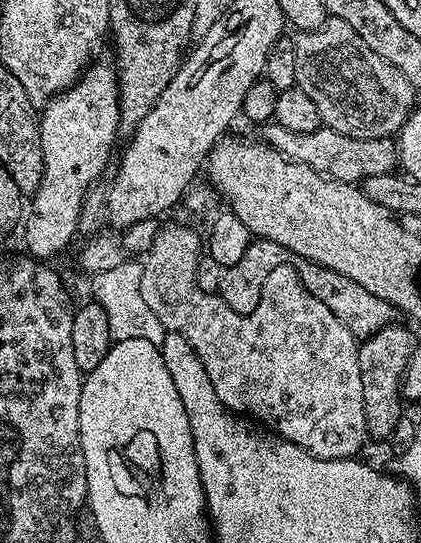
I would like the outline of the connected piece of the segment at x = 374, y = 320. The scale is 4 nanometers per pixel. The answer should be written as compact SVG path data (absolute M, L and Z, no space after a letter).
M255 238L249 244L249 248L245 248L245 256L241 256L237 264L224 269L218 295L225 304L229 304L229 308L233 308L233 312L256 313L265 294L265 283L269 272L282 266L293 267L301 284L305 284L305 288L313 292L313 296L317 296L317 300L321 300L321 304L325 304L325 308L329 308L329 312L333 312L333 316L337 316L337 320L341 320L341 324L345 324L349 332L353 332L356 340L365 339L396 321L395 307L381 300L381 296L373 296L373 292L365 292L365 288L361 288L357 280L349 280L349 276L341 276L341 272L333 272L313 260L305 260L305 256L297 256L289 252L289 248L281 248L281 244L273 244L273 240L264 238Z

